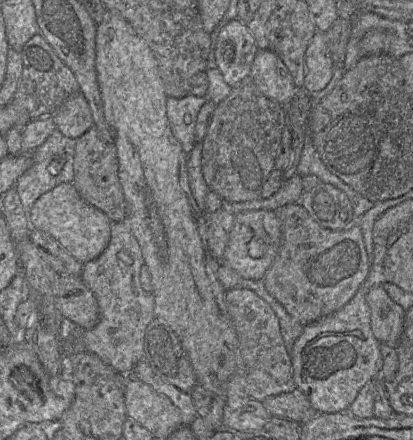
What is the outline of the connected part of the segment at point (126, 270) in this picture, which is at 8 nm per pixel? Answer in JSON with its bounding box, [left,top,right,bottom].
[77,218,155,374]

